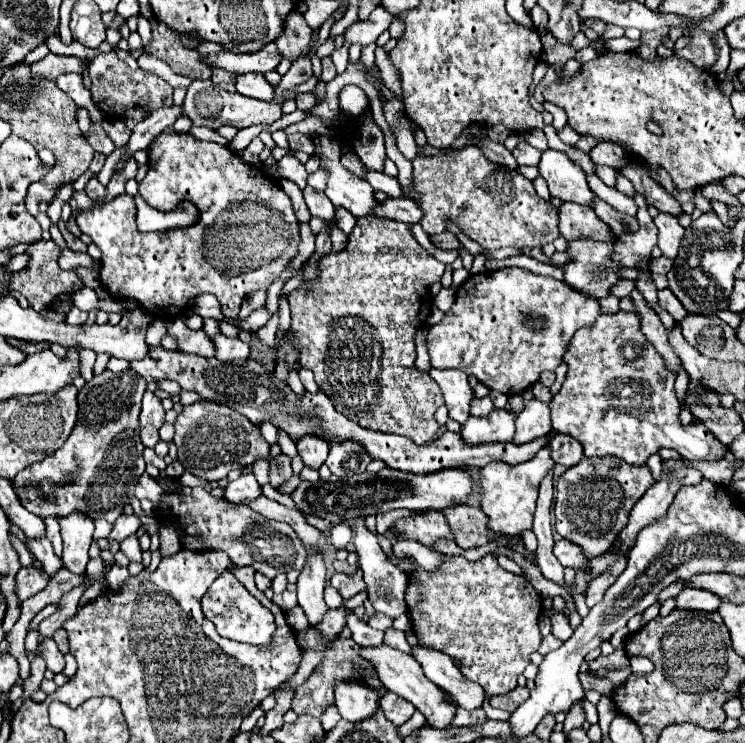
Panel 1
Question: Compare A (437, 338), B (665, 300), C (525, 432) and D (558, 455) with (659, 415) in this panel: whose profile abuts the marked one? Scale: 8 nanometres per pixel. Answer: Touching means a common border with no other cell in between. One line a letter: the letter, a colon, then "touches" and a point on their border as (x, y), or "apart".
A: touches (575, 333)
B: apart
C: touches (550, 416)
D: touches (574, 439)

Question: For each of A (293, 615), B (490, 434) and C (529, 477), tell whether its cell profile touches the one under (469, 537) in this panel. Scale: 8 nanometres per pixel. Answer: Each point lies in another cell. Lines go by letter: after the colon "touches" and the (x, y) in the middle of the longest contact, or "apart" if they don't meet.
A: apart
B: apart
C: touches (485, 523)

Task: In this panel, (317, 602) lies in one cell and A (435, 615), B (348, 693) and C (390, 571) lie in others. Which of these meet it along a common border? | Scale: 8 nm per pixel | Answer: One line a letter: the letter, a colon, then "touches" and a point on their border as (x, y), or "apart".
A: apart
B: apart
C: apart

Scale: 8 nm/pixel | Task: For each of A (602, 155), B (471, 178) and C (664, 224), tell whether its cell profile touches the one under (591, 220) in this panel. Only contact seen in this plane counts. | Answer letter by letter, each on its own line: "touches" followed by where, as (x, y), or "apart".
A: apart
B: touches (558, 220)
C: apart

